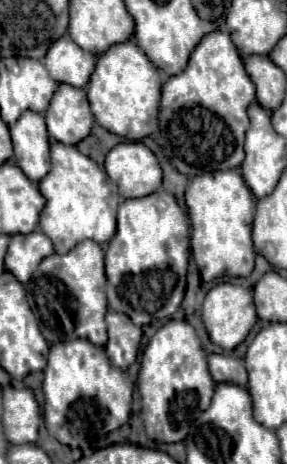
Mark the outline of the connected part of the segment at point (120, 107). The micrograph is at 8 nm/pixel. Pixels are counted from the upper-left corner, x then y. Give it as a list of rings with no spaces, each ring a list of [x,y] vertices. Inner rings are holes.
[[[134,40],[112,46],[108,52],[98,56],[94,74],[88,84],[88,100],[92,114],[100,126],[108,132],[142,140],[158,130],[158,106],[160,106],[160,76],[156,66],[142,54]]]

